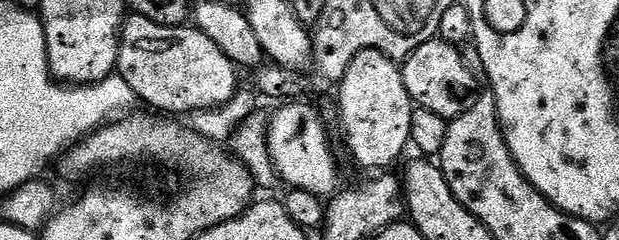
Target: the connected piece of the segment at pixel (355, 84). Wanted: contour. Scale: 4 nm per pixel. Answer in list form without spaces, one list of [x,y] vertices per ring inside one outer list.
[[[375,49],[360,51],[360,55],[356,55],[356,59],[352,59],[352,63],[337,89],[338,109],[342,112],[342,129],[346,132],[346,145],[350,148],[355,163],[362,169],[389,170],[390,164],[405,151],[406,145],[408,149],[411,144],[410,128],[412,127],[412,115],[416,108],[404,87],[399,62],[394,61],[391,57],[385,57]]]

